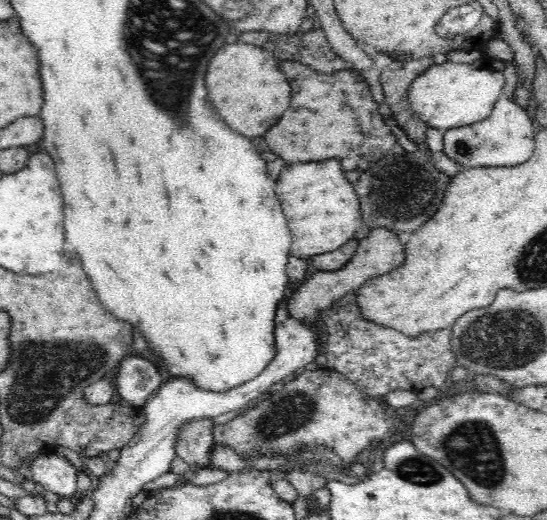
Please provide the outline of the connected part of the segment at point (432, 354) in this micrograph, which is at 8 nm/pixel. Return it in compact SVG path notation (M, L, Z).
M356 291L345 294L341 300L333 304L333 308L321 312L321 320L327 326L327 347L324 354L328 359L325 368L335 370L343 374L351 383L357 384L365 395L375 397L384 396L395 390L406 390L419 393L428 387L440 389L449 377L457 360L451 348L452 329L435 330L433 332L421 332L421 336L405 336L403 332L385 328L373 322L369 322L362 316L359 305L356 303Z

